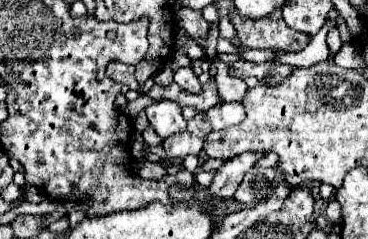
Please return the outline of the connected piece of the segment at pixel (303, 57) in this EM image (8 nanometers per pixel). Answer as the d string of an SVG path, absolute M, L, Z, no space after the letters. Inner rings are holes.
M327 21L321 27L321 31L311 37L311 43L299 53L281 53L281 51L277 51L273 63L285 63L285 65L291 65L291 67L311 67L319 61L329 59L329 47L327 47L325 37L327 37L329 29L333 29L333 27L335 27L335 21Z

